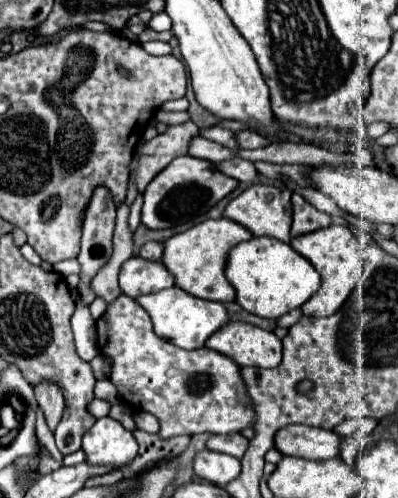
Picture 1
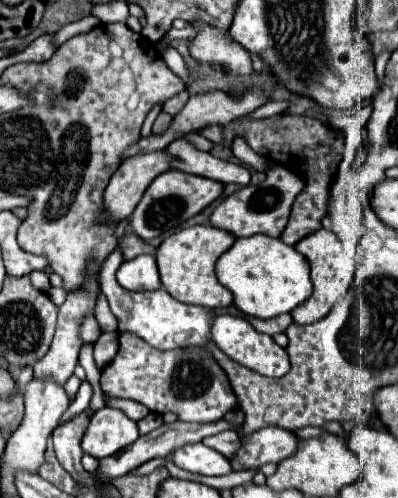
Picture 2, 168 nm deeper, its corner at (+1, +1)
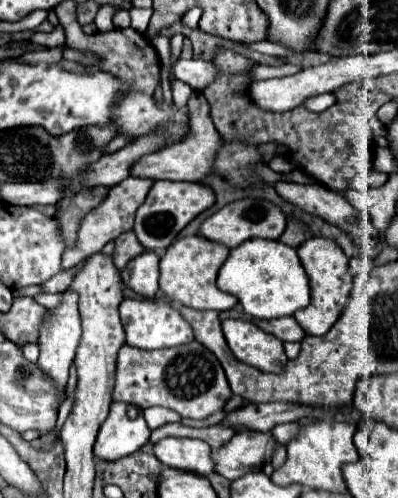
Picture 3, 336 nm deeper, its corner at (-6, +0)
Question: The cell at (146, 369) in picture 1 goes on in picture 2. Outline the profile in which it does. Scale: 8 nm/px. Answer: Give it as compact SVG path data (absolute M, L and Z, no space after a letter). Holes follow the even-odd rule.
M120 333L120 351L102 371L100 387L110 397L124 397L146 405L154 413L176 413L180 421L214 423L238 407L228 375L208 347L160 351L134 333Z

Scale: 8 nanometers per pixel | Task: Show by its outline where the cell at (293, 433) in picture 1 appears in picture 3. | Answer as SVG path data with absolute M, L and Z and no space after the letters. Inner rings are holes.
M241 432L225 446L213 448L213 472L235 480L251 470L259 470L273 456L275 438L269 432Z

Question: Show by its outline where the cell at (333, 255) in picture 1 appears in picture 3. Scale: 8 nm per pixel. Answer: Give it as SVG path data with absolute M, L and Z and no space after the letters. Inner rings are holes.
M309 238L297 248L297 254L301 258L301 264L303 264L307 276L309 276L311 304L297 310L293 316L307 334L323 336L337 322L337 318L343 312L343 306L349 298L349 292L353 286L353 276L349 274L349 266L347 266L349 260L345 258L343 250L329 238Z

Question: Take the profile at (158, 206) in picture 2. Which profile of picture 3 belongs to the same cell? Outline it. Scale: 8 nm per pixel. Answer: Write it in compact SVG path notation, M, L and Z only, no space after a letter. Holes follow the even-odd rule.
M171 180L153 182L145 202L137 210L133 232L137 234L137 240L143 244L145 250L167 248L195 216L199 216L213 204L215 204L213 190L197 182L171 182Z

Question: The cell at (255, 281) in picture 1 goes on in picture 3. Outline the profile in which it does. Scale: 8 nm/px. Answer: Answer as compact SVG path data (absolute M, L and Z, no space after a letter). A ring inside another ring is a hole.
M251 238L245 240L241 246L233 248L229 252L229 258L219 270L217 276L217 288L223 292L229 292L239 298L245 314L253 318L281 318L281 316L291 316L295 310L305 308L309 304L309 278L301 266L301 260L295 252L295 248L279 242L279 240L261 240L261 238Z

